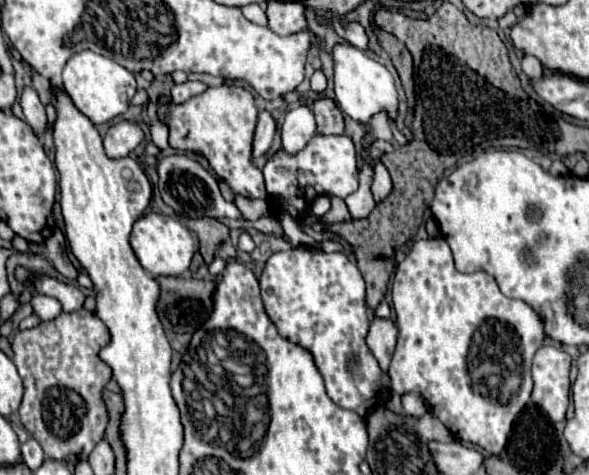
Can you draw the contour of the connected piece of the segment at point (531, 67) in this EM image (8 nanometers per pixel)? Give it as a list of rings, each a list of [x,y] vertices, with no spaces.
[[[524,56],[522,58],[522,70],[530,78],[540,78],[540,74],[544,72],[542,64],[540,64],[540,60],[536,56]]]

